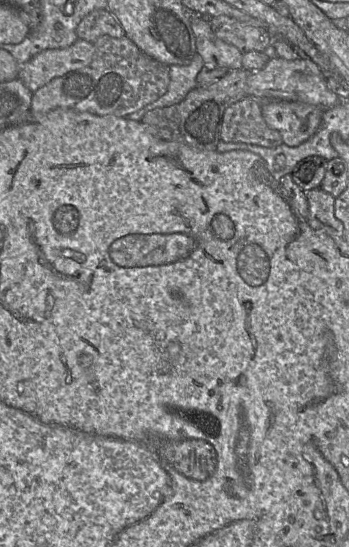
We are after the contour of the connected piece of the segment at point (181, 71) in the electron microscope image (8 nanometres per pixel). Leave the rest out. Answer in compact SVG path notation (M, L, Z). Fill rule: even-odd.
M198 53L188 65L170 65L168 69L170 83L167 92L128 118L142 123L141 119L148 111L181 102L191 90L197 88L196 78L204 65L203 58Z

